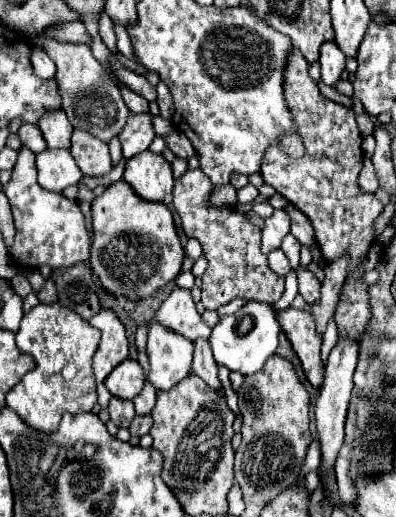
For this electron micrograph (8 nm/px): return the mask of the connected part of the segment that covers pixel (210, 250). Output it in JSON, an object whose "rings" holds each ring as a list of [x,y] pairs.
{"rings":[[[187,170],[175,180],[173,206],[181,216],[181,226],[187,236],[201,242],[203,252],[209,260],[209,268],[203,274],[203,296],[201,302],[207,310],[217,310],[235,298],[277,302],[283,294],[285,280],[277,276],[269,264],[267,256],[261,252],[261,230],[249,222],[245,214],[235,208],[211,208],[207,204],[211,194],[211,182],[201,170]]]}

